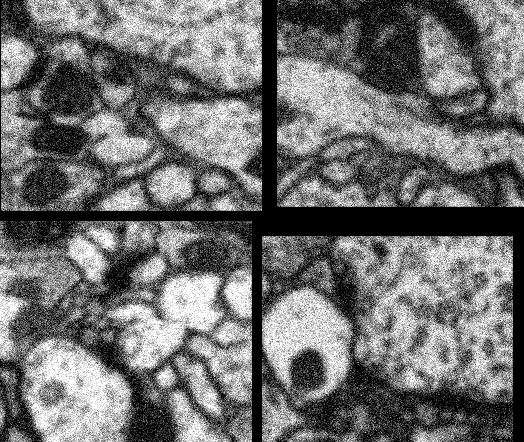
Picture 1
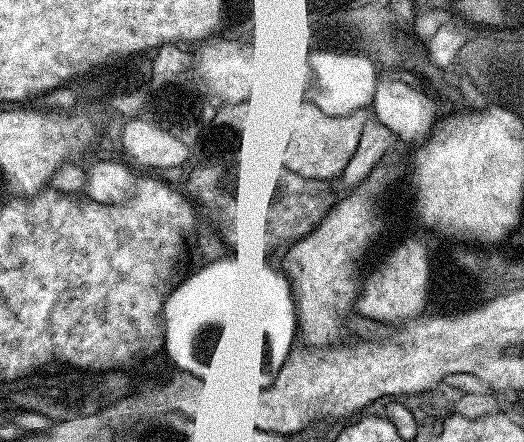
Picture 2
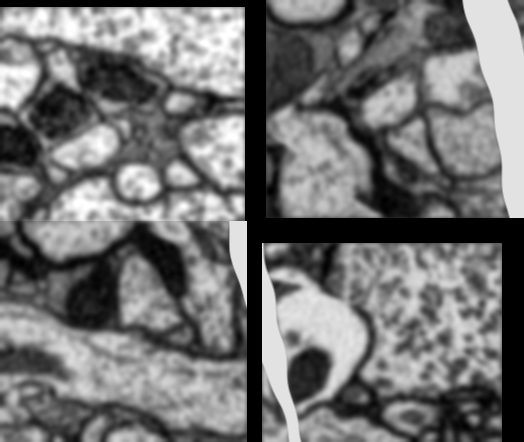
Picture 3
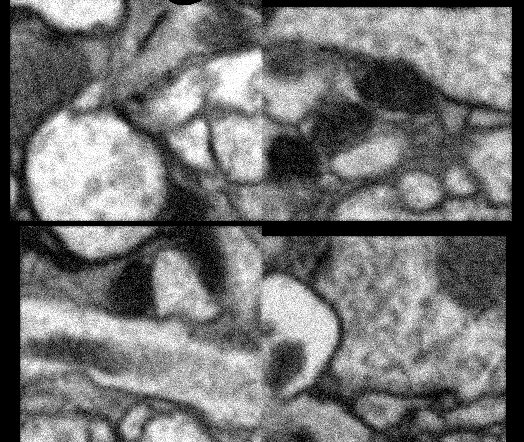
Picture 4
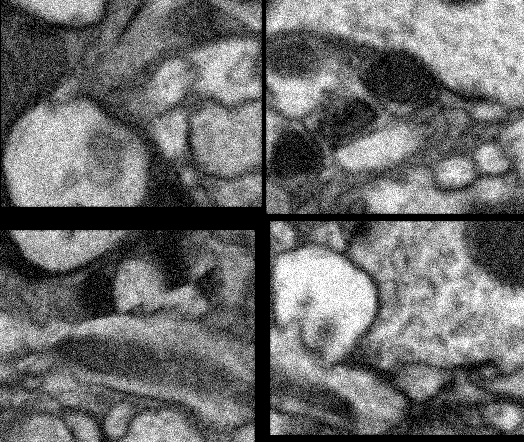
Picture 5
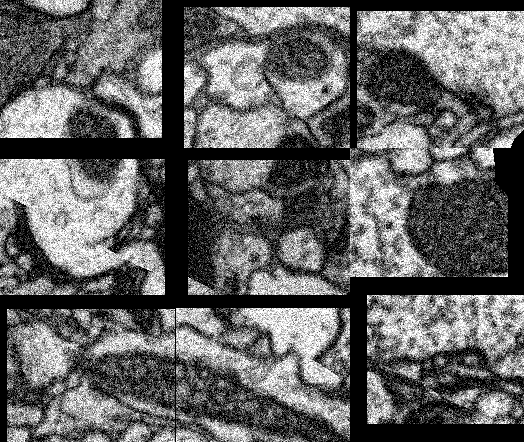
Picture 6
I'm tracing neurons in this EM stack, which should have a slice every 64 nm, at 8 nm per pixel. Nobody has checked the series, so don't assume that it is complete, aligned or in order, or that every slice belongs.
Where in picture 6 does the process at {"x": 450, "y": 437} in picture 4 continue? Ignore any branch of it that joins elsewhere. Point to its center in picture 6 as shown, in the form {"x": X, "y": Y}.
{"x": 492, "y": 404}

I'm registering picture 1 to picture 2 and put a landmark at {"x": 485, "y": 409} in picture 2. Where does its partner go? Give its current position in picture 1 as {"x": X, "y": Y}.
{"x": 323, "y": 174}

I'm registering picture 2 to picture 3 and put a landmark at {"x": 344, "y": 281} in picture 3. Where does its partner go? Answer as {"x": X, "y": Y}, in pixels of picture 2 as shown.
{"x": 167, "y": 271}

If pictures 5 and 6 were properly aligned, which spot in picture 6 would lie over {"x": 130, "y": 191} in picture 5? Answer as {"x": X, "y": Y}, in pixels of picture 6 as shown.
{"x": 117, "y": 202}

